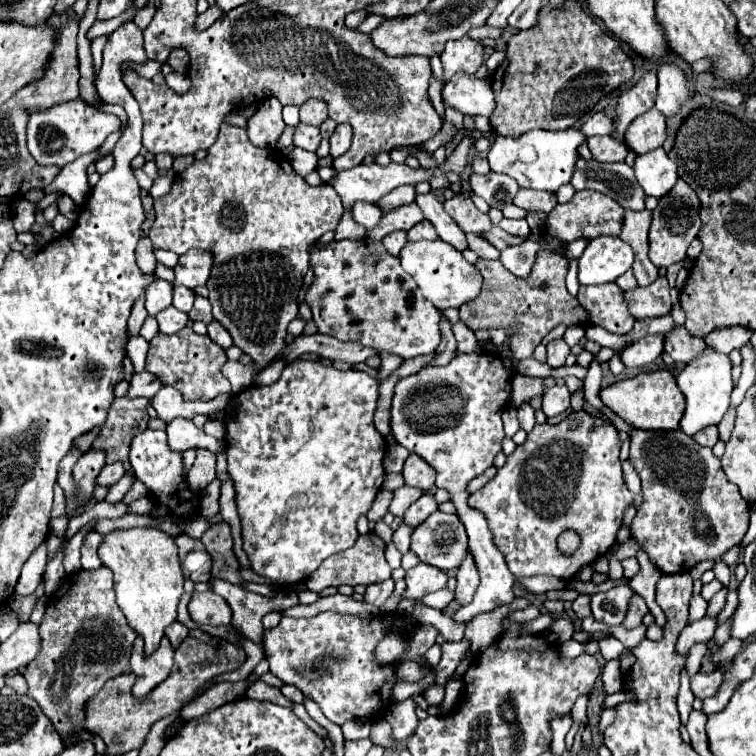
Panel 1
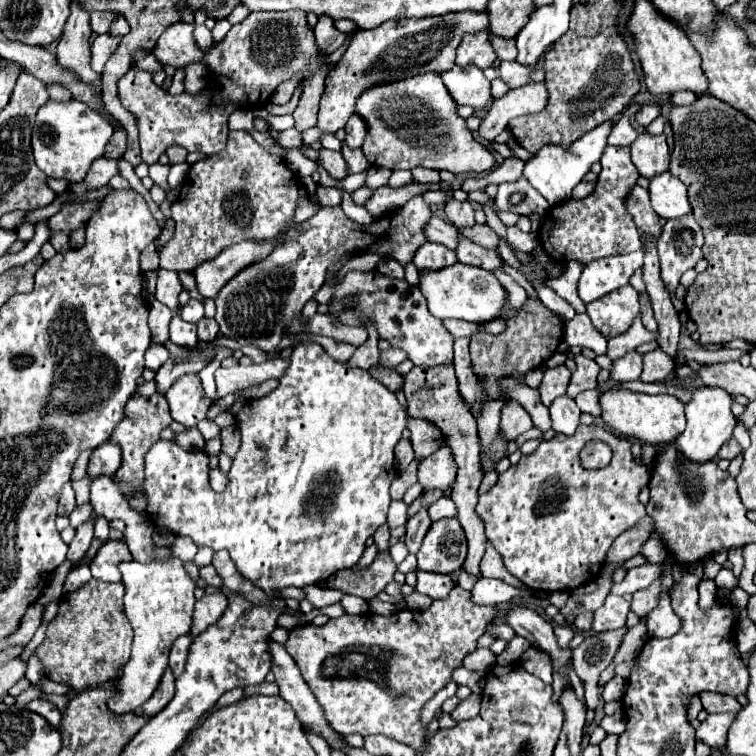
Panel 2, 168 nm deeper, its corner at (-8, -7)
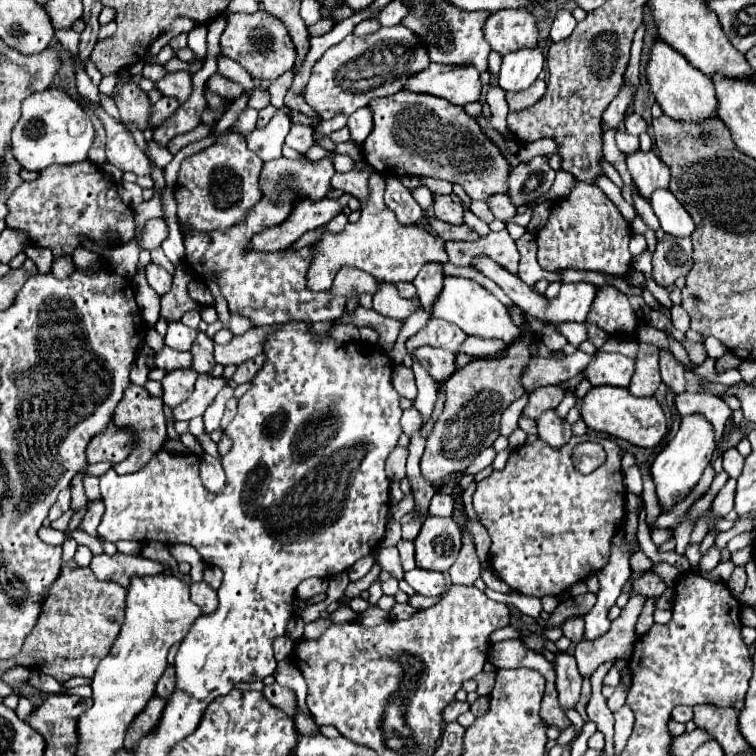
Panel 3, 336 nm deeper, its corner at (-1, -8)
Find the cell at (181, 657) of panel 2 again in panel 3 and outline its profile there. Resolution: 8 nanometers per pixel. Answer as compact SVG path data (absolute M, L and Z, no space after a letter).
M169 665L161 681L157 683L157 697L161 697L167 703L169 697L173 695L173 689L175 689L175 669Z

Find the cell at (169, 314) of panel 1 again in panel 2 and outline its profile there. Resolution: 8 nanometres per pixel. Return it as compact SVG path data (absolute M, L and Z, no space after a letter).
M174 314L172 322L170 322L170 340L180 346L196 346L198 344L196 324L186 322L178 314Z

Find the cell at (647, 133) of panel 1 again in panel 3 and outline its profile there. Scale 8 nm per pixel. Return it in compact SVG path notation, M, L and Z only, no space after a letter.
M637 151L633 155L627 157L627 167L629 173L641 193L641 197L645 197L647 201L651 199L655 189L667 189L669 187L669 167L665 163L661 163L661 159L657 157L655 151L643 153Z

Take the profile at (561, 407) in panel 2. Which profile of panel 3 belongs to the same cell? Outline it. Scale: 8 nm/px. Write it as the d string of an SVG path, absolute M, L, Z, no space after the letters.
M553 409L545 411L537 419L537 437L553 449L559 449L571 439L571 425L565 419L559 419Z

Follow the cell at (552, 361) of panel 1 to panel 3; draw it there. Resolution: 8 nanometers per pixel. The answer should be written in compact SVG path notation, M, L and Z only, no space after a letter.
M557 385L541 387L533 395L529 395L529 403L523 409L523 417L537 419L543 411L555 409L563 401L563 397L565 397L565 391L561 387L557 387Z

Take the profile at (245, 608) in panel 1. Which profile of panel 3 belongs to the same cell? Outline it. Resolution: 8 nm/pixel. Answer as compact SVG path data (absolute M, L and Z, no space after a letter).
M301 709L297 711L297 717L295 717L295 725L297 725L297 731L299 731L301 735L319 731L319 727L317 727L317 725L315 725L315 721L313 721L313 717L307 717L307 715L303 715L303 711L301 711Z

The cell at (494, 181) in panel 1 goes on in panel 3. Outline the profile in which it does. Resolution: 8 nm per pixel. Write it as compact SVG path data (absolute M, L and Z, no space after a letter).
M533 157L519 163L509 175L509 197L519 207L527 201L543 197L555 181L555 171L549 167L547 157Z

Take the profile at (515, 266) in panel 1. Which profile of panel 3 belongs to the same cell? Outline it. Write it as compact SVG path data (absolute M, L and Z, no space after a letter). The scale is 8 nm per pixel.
M577 323L577 325L561 325L559 327L561 335L575 347L579 347L585 339L587 339L587 325L585 323Z

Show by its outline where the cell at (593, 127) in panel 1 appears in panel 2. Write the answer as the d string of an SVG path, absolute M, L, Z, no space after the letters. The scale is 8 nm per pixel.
M633 102L624 114L620 114L620 116L612 122L612 130L610 130L610 134L608 134L608 144L614 144L614 146L630 146L632 140L636 140L638 132L632 128L630 118L638 112L641 105L639 102Z

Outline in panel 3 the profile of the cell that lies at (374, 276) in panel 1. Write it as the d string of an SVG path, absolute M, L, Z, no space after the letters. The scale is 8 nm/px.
M419 347L417 351L417 359L421 361L421 365L425 365L425 369L431 373L431 377L437 383L447 381L453 371L455 371L455 353L447 351L447 349L439 349L439 347Z

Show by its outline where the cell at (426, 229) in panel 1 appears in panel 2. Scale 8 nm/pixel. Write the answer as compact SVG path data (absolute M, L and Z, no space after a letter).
M424 242L412 260L418 268L444 268L456 262L456 254L438 242Z

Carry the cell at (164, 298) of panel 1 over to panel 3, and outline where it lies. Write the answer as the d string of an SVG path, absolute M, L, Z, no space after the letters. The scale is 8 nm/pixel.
M149 263L145 271L147 271L149 285L151 285L159 295L165 295L165 293L169 291L169 285L171 285L171 275L169 275L163 267L159 267L159 265L155 265L155 263Z

